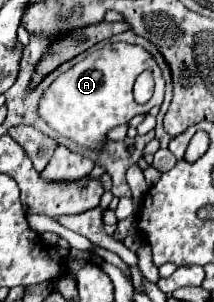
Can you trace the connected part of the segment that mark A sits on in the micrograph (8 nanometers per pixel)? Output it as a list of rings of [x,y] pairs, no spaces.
[[[126,42],[108,44],[100,50],[90,52],[82,62],[74,64],[70,70],[60,74],[42,94],[38,102],[40,118],[56,130],[60,136],[70,138],[80,148],[88,152],[102,152],[108,142],[108,132],[120,124],[128,124],[136,114],[146,114],[152,106],[136,104],[132,96],[132,86],[142,70],[152,70],[156,78],[156,88],[152,96],[152,106],[164,100],[164,80],[154,58],[142,48]]]

